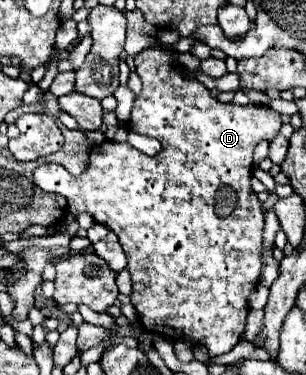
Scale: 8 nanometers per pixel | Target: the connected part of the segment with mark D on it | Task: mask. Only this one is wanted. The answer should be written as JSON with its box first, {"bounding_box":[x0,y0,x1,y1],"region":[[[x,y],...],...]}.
{"bounding_box":[33,44,281,356],"region":[[[155,44],[149,46],[145,50],[141,50],[141,54],[135,56],[135,72],[139,74],[141,82],[143,82],[143,94],[139,98],[135,98],[133,110],[131,110],[131,118],[129,118],[129,130],[149,136],[149,138],[157,138],[161,142],[161,152],[155,156],[147,156],[141,154],[139,150],[135,150],[131,144],[119,144],[119,142],[109,142],[105,140],[99,146],[91,148],[91,156],[89,156],[89,166],[83,174],[73,176],[69,174],[61,164],[39,164],[33,172],[35,184],[47,192],[55,192],[67,198],[69,202],[69,212],[71,214],[79,214],[79,212],[89,212],[95,222],[107,226],[109,230],[113,230],[127,254],[127,268],[131,272],[131,280],[133,280],[133,292],[131,292],[131,302],[139,314],[139,322],[149,330],[149,332],[159,332],[165,338],[171,340],[195,340],[197,344],[205,346],[209,356],[221,356],[225,352],[229,352],[243,336],[245,332],[245,322],[247,322],[247,312],[249,312],[249,304],[247,298],[251,294],[251,290],[259,284],[259,276],[263,270],[263,226],[265,226],[265,216],[261,210],[261,202],[257,200],[253,188],[251,188],[251,170],[253,170],[253,150],[257,146],[257,142],[261,138],[273,138],[275,132],[281,128],[281,116],[261,104],[247,104],[247,106],[237,106],[237,104],[223,104],[219,102],[215,96],[211,96],[209,88],[205,88],[199,80],[183,74],[179,70],[179,62],[175,58],[175,52],[171,48],[165,48],[163,44]]]}

